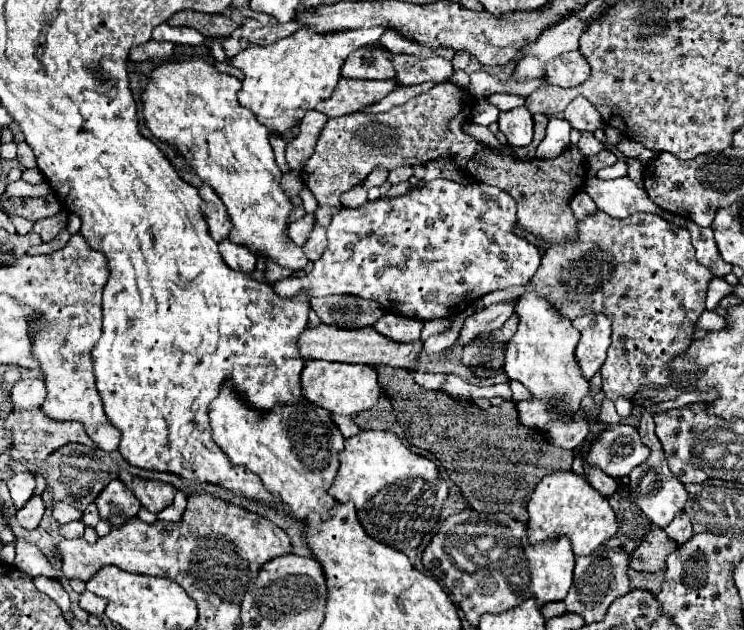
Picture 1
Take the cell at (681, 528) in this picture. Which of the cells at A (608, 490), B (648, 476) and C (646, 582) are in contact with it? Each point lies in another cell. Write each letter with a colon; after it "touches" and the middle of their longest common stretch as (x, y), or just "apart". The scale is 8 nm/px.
A: apart
B: touches (673, 518)
C: apart

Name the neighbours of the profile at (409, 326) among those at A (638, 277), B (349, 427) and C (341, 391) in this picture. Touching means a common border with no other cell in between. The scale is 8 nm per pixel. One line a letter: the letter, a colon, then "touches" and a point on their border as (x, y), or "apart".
A: apart
B: apart
C: apart

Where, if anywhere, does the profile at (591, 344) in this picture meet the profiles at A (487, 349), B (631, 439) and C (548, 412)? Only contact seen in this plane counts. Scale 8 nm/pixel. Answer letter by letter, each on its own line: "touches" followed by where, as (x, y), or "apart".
A: apart
B: apart
C: touches (574, 349)

